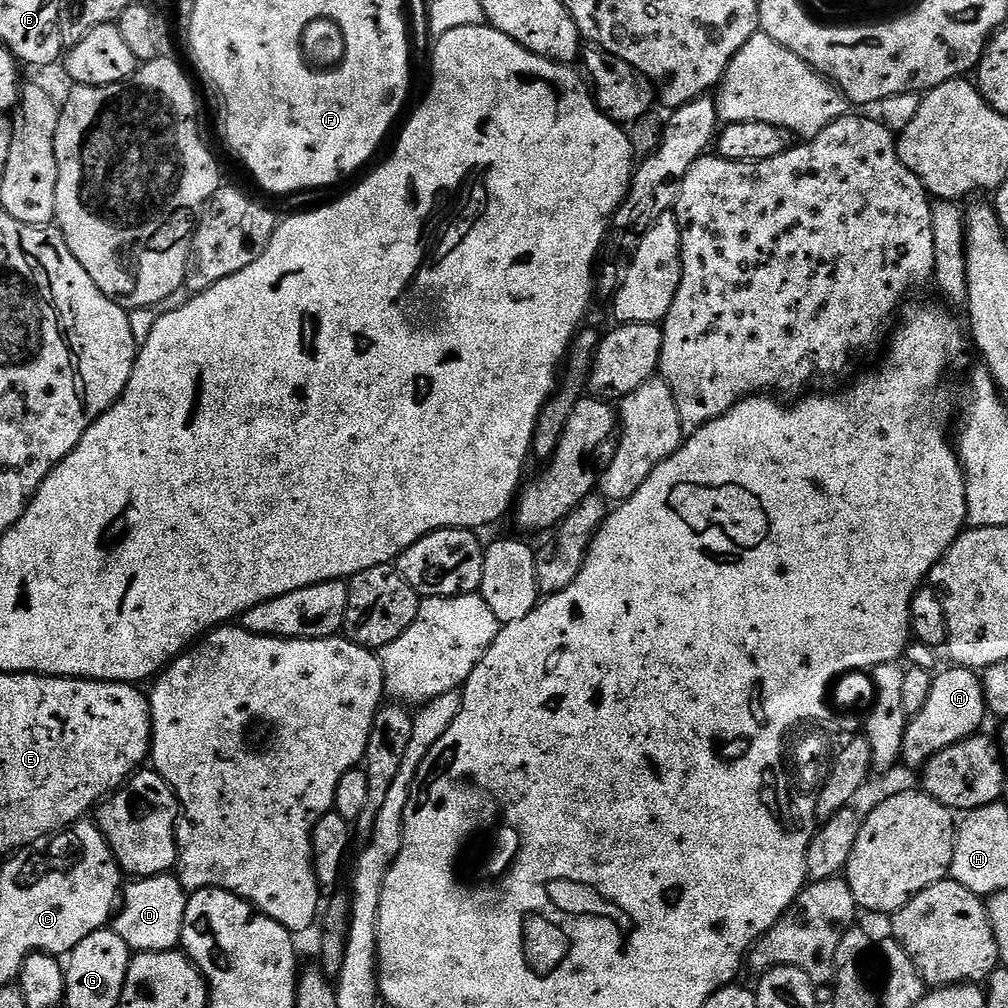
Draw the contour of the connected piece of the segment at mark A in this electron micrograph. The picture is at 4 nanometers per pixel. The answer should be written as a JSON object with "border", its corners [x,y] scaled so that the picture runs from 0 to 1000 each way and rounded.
{"border":[[[940,661],[938,667],[929,667],[925,672],[923,692],[913,707],[901,715],[899,732],[895,736],[896,757],[909,764],[916,763],[927,748],[946,740],[959,730],[973,725],[978,711],[975,674],[965,664]]]}

